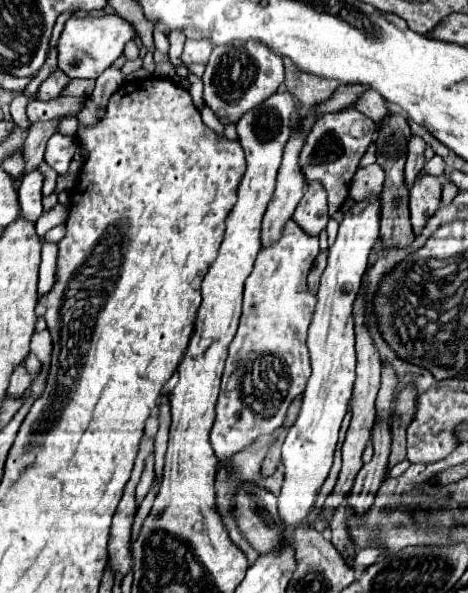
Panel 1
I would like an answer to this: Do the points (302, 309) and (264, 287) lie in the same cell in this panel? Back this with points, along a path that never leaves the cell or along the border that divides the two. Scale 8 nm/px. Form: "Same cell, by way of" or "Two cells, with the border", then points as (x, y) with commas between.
Same cell, by way of (280, 306)

